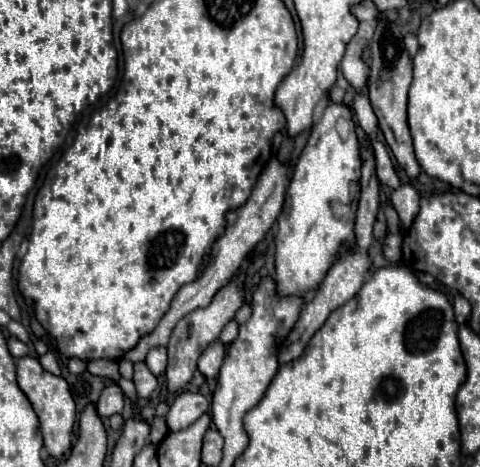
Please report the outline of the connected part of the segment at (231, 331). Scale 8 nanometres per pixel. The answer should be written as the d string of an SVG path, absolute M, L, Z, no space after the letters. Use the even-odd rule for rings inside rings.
M230 320L230 322L226 324L226 328L222 330L222 334L220 334L220 340L222 340L224 344L230 344L236 336L238 336L238 322L236 322L236 320Z

